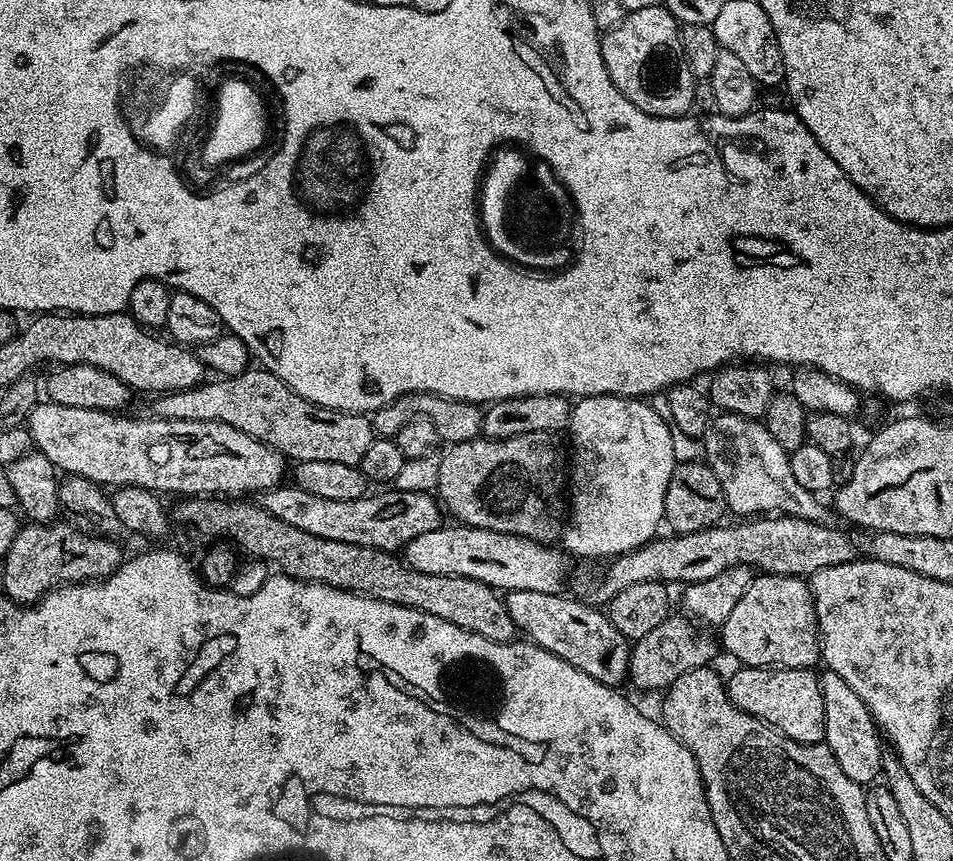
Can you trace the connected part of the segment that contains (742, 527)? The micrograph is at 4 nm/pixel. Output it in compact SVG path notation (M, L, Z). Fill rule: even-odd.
M772 514L767 518L748 518L736 523L740 524L733 528L713 526L703 528L701 532L668 534L665 540L653 538L633 552L615 557L604 576L597 578L587 599L593 605L604 606L614 594L626 590L626 586L634 586L634 582L673 580L679 586L687 586L714 578L714 574L722 574L722 570L737 566L747 566L770 576L811 578L826 566L845 564L858 556L851 538L836 528L827 528L824 522Z

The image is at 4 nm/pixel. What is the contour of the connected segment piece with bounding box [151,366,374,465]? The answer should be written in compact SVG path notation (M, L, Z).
M259 366L236 376L216 378L213 384L205 382L199 388L188 388L185 392L165 392L153 400L156 401L152 404L151 415L155 419L226 422L271 448L277 448L292 462L313 460L359 465L362 454L366 454L374 439L372 422L367 415L320 408L294 394L276 373Z

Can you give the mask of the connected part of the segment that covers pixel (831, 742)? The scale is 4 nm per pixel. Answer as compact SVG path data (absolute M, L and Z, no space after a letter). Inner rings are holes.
M824 670L819 677L824 707L823 743L827 744L834 758L838 758L838 766L842 766L846 778L862 786L871 785L875 781L872 779L881 775L880 763L886 751L876 719L870 714L866 702L862 702L862 698L858 698L858 694L854 694L854 690L850 690L850 686L838 678L838 674Z

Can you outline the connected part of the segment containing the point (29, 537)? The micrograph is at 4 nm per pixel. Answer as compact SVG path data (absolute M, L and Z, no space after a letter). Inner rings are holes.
M28 522L17 531L10 550L2 557L4 564L3 595L18 606L31 606L47 592L66 584L82 584L107 580L122 563L115 539L95 535L75 523Z

